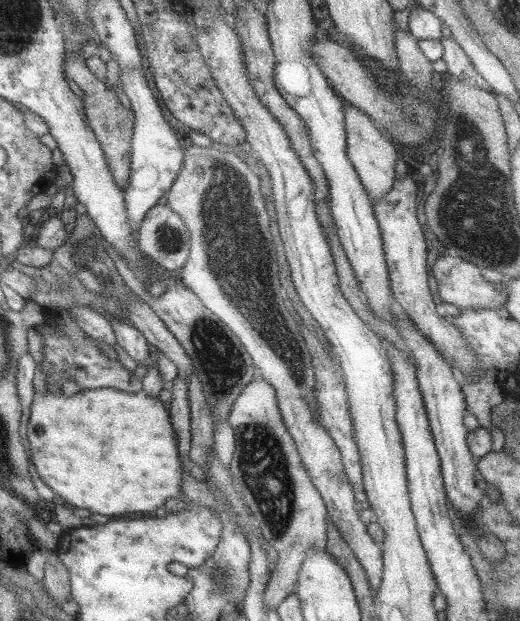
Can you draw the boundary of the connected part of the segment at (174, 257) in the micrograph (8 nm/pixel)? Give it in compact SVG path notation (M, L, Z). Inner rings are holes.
M156 204L153 206L147 216L139 234L137 236L138 246L146 257L149 257L157 264L161 264L162 268L171 271L174 274L179 274L181 269L186 266L190 260L191 253L191 234L190 229L186 226L183 220L175 209L172 209L169 204Z

